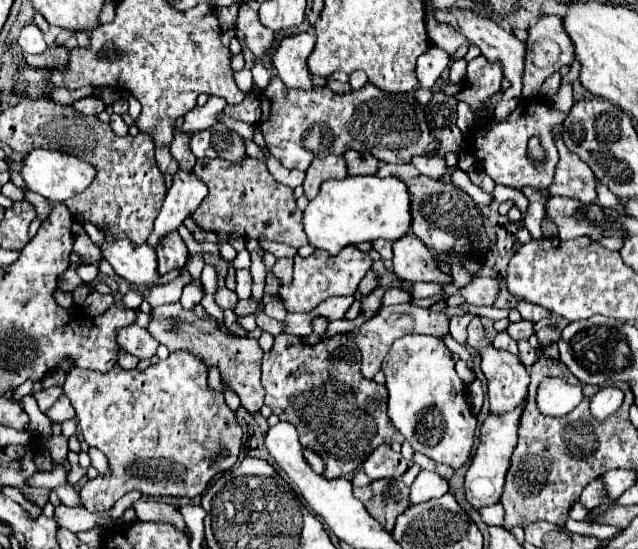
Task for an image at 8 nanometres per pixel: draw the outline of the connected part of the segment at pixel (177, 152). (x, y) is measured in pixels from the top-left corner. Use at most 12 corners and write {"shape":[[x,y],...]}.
{"shape":[[178,133],[170,151],[180,167],[190,171],[196,163],[188,143],[190,135]]}

